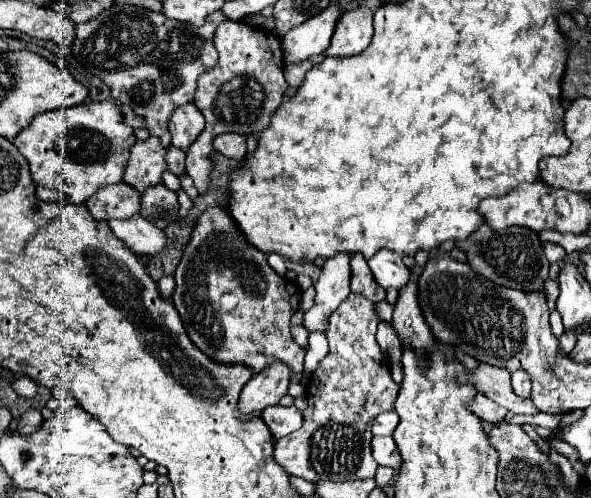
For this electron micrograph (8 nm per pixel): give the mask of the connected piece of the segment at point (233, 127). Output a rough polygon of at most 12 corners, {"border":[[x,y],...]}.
{"border":[[225,21],[199,77],[205,133],[187,153],[201,195],[213,139],[259,133],[287,91],[279,37]]}

